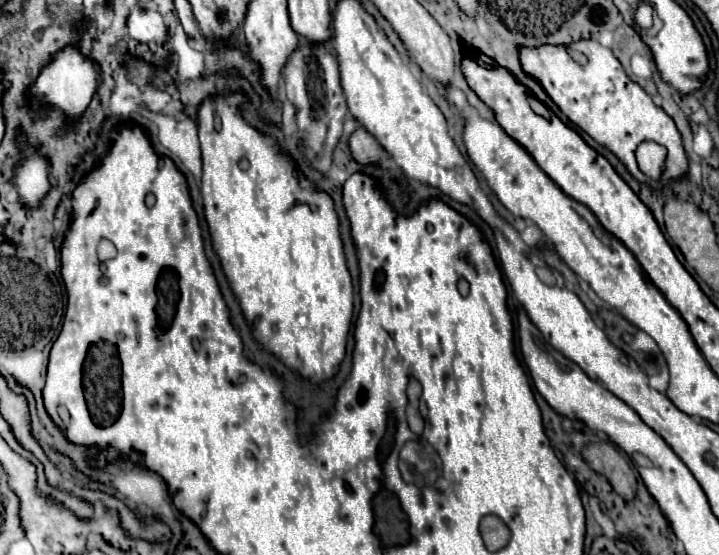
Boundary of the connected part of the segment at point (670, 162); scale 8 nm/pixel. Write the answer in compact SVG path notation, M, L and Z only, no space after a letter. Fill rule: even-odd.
M584 39L574 41L572 45L540 45L536 49L520 45L518 57L524 73L528 73L528 77L532 77L534 81L540 81L542 89L560 107L560 111L594 141L610 149L638 183L660 189L674 179L688 177L690 161L684 153L682 139L674 121L662 107L652 103L650 95L638 83L634 83L624 73L620 61L610 49L602 47L598 41ZM642 141L656 141L668 149L666 171L660 183L644 177L636 167L634 151Z

